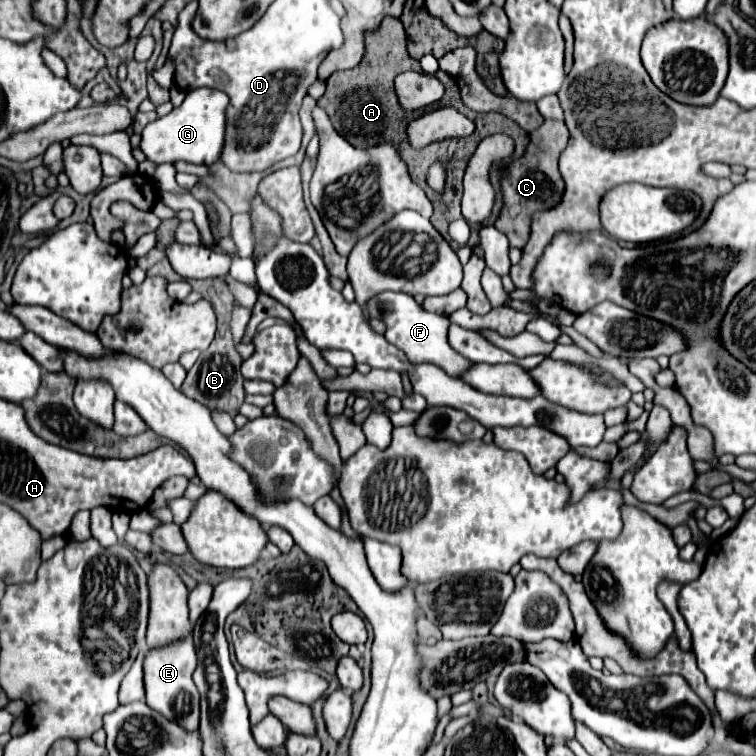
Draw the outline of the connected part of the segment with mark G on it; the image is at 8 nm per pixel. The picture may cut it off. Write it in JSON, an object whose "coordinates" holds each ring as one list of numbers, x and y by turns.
{"coordinates":[[198,88,190,90,182,102,182,106,174,108,164,118,158,118,150,122,140,140,140,150,146,154,146,158,154,164,174,164,178,160,190,162,190,164,214,164,220,158,222,152,222,140,224,140,224,128,226,128,226,104,228,96,220,90,210,88]]}

